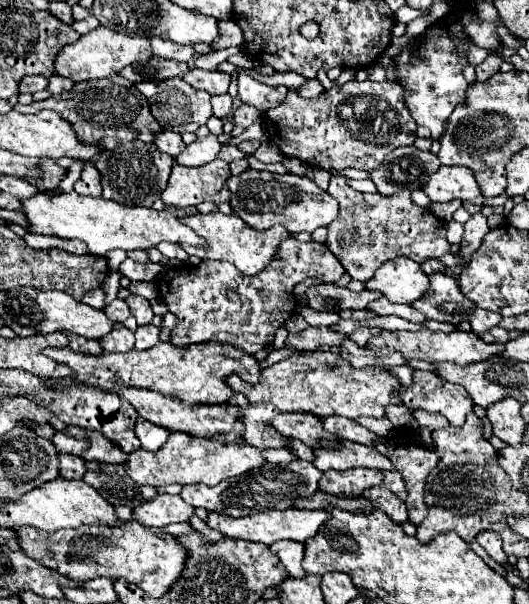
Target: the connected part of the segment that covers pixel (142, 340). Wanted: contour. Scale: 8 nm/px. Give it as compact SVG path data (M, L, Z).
M144 325L144 327L136 329L136 345L134 345L134 349L136 351L150 349L150 347L158 345L158 341L160 341L160 329L154 327L154 325Z

